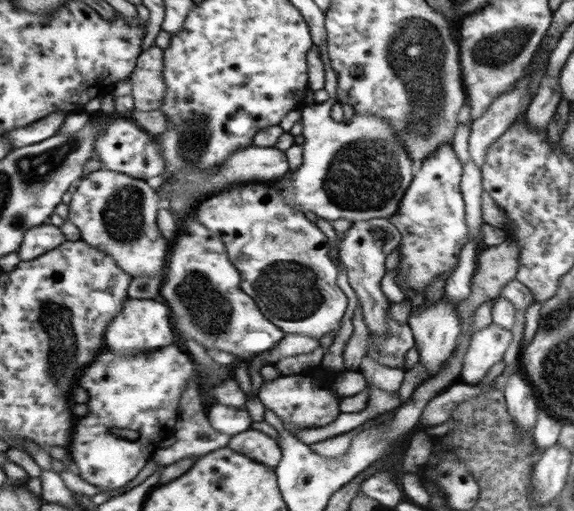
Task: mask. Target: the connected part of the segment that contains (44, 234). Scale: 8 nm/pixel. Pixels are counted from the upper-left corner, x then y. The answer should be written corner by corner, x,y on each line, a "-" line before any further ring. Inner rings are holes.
45,223
27,231
24,245
18,253
22,260
29,261
61,247
65,242
67,235
61,226

